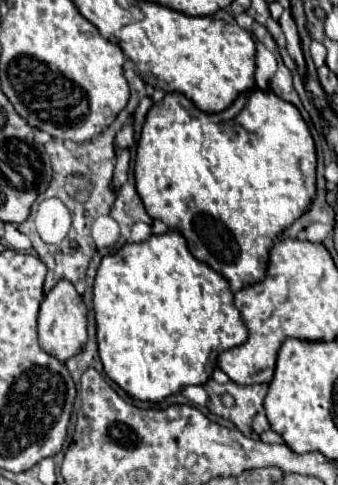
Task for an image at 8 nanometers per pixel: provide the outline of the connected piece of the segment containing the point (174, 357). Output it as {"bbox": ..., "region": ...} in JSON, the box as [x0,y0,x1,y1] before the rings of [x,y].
{"bbox":[94,231,248,403],"region":[[[178,231],[152,235],[144,243],[126,243],[118,253],[106,255],[94,281],[94,311],[106,375],[132,399],[148,403],[160,403],[188,385],[204,385],[216,369],[218,353],[248,339],[248,329],[234,307],[228,281],[194,259]]]}

